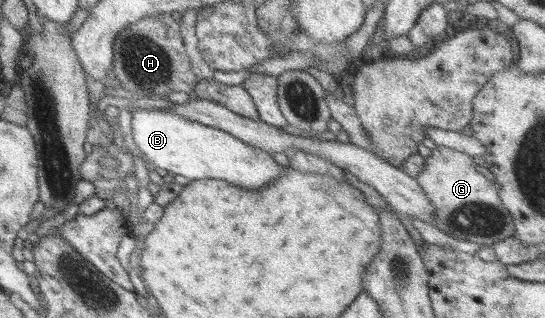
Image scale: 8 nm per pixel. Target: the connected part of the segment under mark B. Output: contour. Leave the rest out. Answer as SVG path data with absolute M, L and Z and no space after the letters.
M141 109L132 112L132 139L129 144L145 162L167 171L168 174L185 176L191 181L215 179L243 189L259 189L277 179L282 166L267 152L253 148L217 128L203 126L171 112Z

